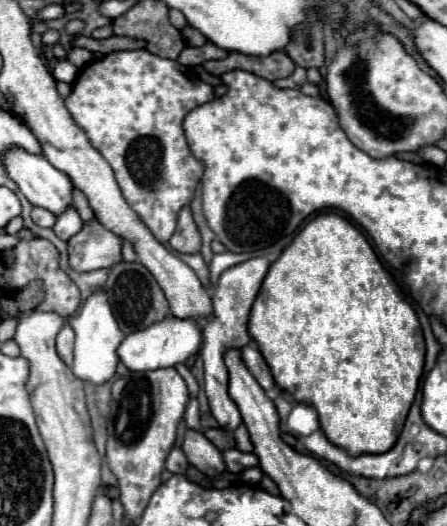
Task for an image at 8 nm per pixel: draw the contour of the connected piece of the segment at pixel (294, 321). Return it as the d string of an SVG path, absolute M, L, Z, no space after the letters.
M337 213L319 215L303 227L303 231L293 239L293 243L281 253L281 257L269 267L267 273L269 275L265 275L263 285L259 289L259 295L251 307L247 329L249 329L251 339L259 347L263 359L269 365L273 379L275 379L275 385L281 387L283 393L287 393L293 401L311 405L319 415L319 425L321 425L321 431L325 433L325 437L333 445L345 449L349 455L389 451L401 435L405 417L409 413L409 407L411 407L415 393L417 393L417 387L419 387L419 379L423 373L423 361L425 361L425 341L423 341L423 333L421 333L421 327L419 327L419 321L417 321L413 307L399 293L393 277L385 271L385 267L381 265L381 261L373 253L367 239L341 215L337 215Z

